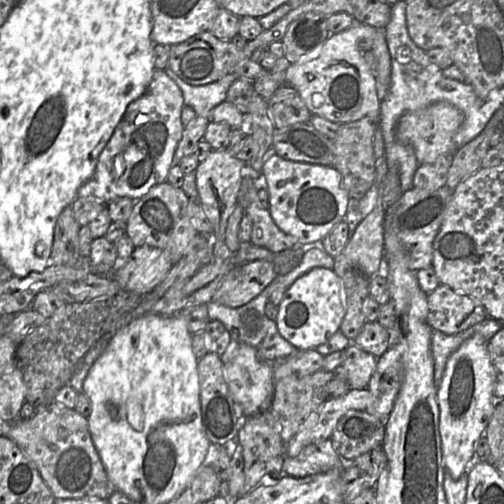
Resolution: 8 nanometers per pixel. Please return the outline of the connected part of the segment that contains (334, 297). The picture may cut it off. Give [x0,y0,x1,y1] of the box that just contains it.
[276,267,345,350]

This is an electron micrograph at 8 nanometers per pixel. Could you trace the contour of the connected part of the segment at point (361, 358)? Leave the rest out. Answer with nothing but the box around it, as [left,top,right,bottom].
[342,342,377,389]

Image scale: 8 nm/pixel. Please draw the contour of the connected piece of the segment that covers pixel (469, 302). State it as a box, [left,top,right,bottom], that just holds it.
[427,284,489,335]

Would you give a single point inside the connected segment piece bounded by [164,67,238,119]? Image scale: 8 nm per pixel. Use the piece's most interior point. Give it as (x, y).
(202, 98)

